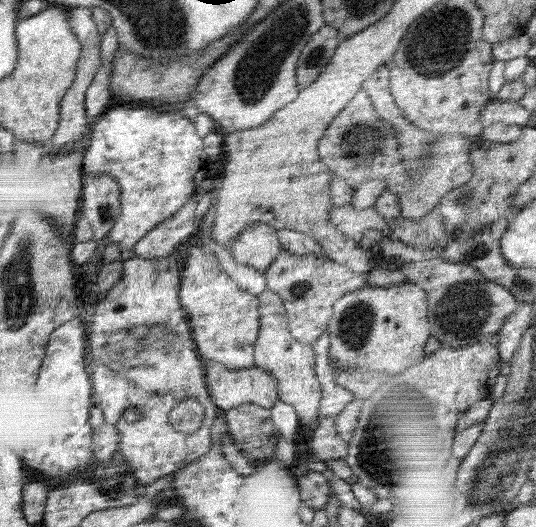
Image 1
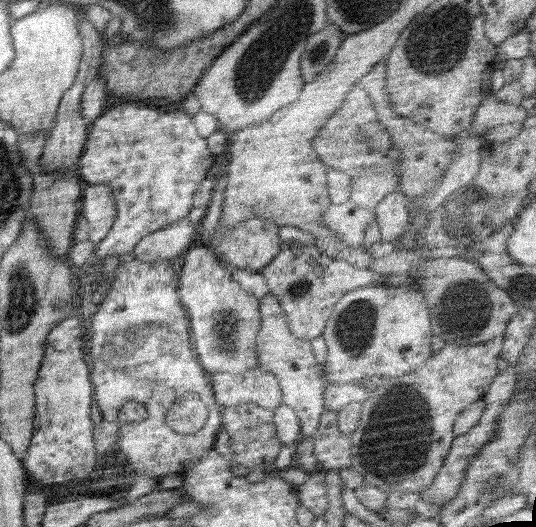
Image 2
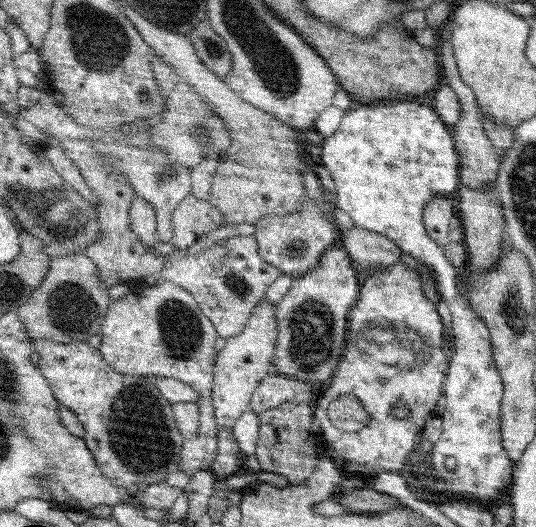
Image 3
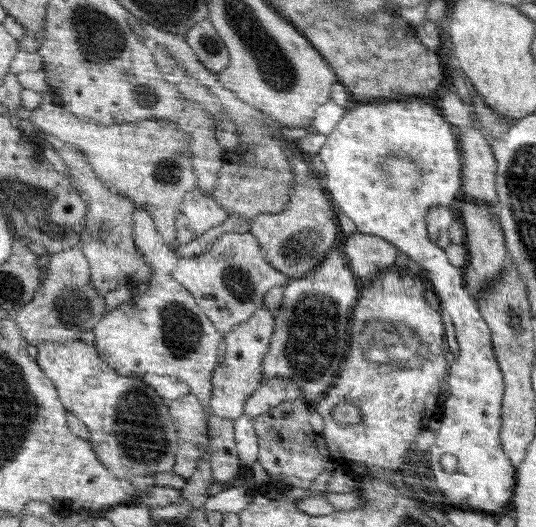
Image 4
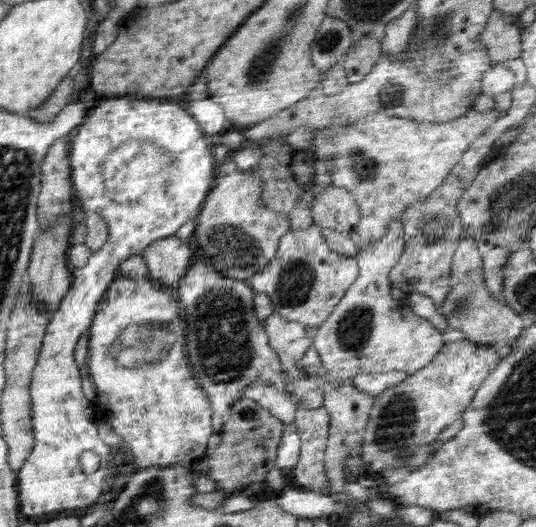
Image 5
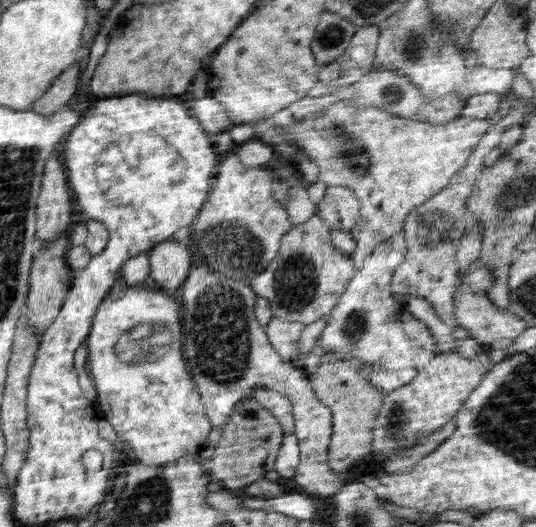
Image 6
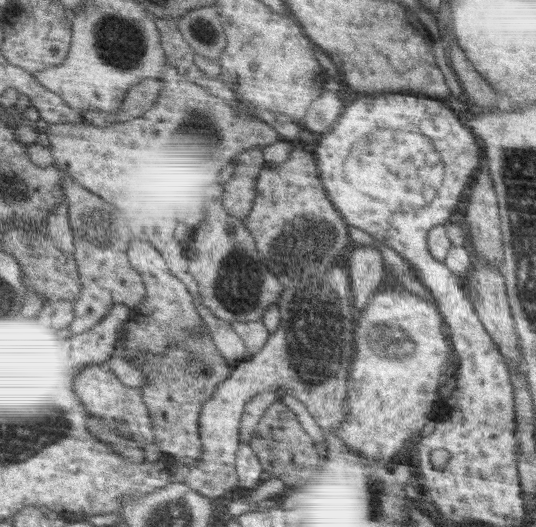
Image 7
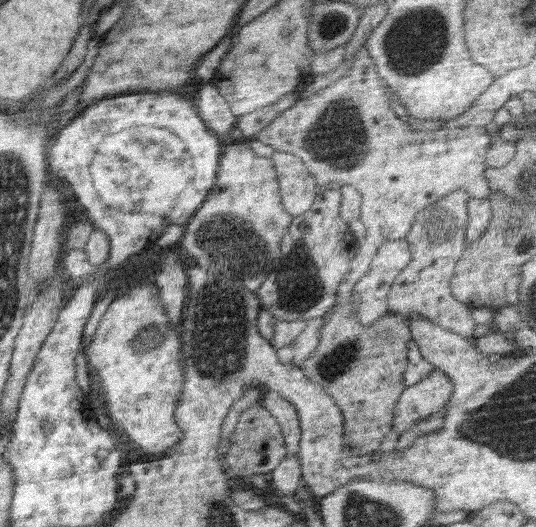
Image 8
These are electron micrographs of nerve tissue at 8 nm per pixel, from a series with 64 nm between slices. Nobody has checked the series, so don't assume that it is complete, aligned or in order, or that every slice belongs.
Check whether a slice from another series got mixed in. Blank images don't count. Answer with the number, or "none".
none

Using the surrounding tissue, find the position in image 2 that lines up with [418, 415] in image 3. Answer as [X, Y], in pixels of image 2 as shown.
[117, 415]

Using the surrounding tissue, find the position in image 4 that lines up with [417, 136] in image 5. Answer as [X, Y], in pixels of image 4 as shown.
[118, 136]

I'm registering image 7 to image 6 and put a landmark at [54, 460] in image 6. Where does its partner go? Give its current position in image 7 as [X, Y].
[481, 460]

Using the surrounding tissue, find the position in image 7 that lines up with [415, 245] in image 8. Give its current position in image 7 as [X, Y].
[120, 245]

